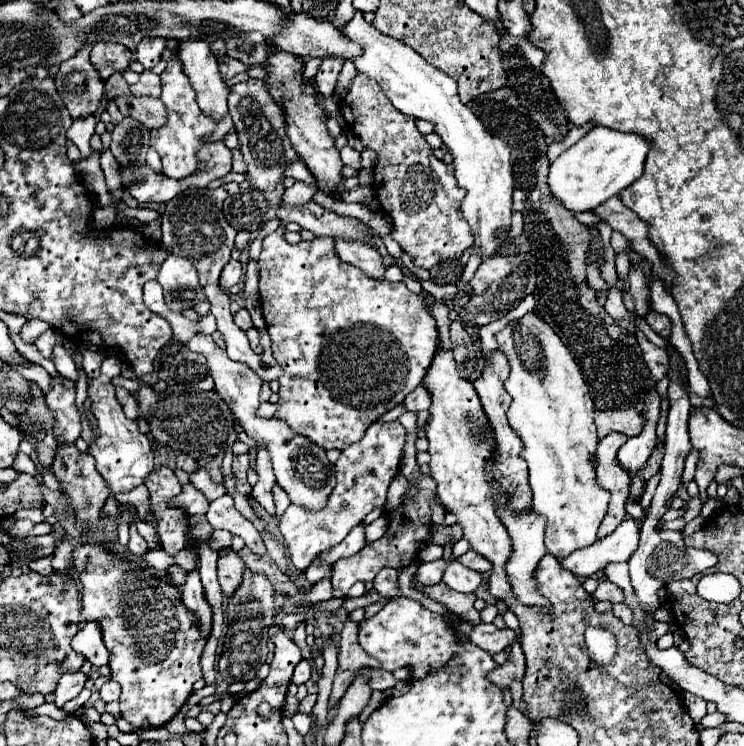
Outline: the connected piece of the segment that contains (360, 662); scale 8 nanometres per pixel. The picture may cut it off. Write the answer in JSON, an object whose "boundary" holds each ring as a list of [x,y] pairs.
{"boundary":[[[347,618],[343,632],[341,632],[341,638],[339,638],[339,666],[337,666],[333,690],[329,696],[329,708],[335,708],[339,704],[345,690],[353,684],[357,670],[361,670],[363,666],[383,668],[379,660],[373,660],[369,654],[365,654],[363,648],[359,648],[357,632],[359,632],[359,626]]]}

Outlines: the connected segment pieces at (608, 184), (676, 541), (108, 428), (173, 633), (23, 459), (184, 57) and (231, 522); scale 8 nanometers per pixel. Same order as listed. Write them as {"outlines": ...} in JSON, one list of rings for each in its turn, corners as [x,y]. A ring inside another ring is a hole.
{"outlines":[[[[595,126],[551,164],[547,180],[551,196],[569,212],[591,212],[611,196],[617,196],[643,174],[649,148],[651,144],[643,136]]],[[[649,508],[646,519],[640,533],[639,548],[629,558],[629,572],[631,572],[631,584],[637,592],[637,600],[641,602],[641,608],[657,608],[657,590],[667,584],[667,578],[693,578],[699,572],[705,572],[717,564],[717,556],[709,550],[695,550],[685,546],[681,532],[673,530],[661,530],[657,523],[666,513],[667,508]]],[[[105,358],[101,362],[101,374],[97,378],[91,378],[89,388],[87,388],[87,396],[91,400],[91,414],[95,418],[95,424],[89,424],[89,428],[93,432],[93,438],[89,440],[89,454],[97,460],[97,470],[101,472],[101,476],[111,486],[111,496],[105,502],[107,516],[103,518],[103,522],[105,522],[103,534],[105,534],[107,544],[111,548],[113,548],[113,542],[117,536],[115,516],[119,512],[119,506],[117,506],[117,500],[113,498],[113,492],[129,492],[135,486],[139,486],[153,472],[151,442],[147,440],[145,434],[139,432],[137,420],[129,420],[123,414],[123,408],[115,398],[115,386],[111,384],[111,380],[113,380],[113,376],[119,376],[119,372],[121,372],[121,362],[117,358]]],[[[89,530],[81,532],[81,538],[81,546],[77,546],[73,552],[73,566],[79,572],[79,580],[83,584],[81,618],[85,622],[97,622],[101,628],[103,642],[111,654],[111,678],[123,688],[119,698],[121,716],[135,728],[141,728],[143,724],[159,728],[181,710],[193,692],[193,684],[201,678],[199,658],[207,640],[201,636],[199,620],[195,612],[185,608],[181,590],[147,572],[141,560],[133,558],[129,552],[119,552],[119,548],[105,548],[105,544],[99,542]]],[[[19,451],[12,467],[20,472],[35,476],[38,472],[37,466],[29,456]]],[[[203,40],[181,42],[179,58],[183,64],[183,72],[189,76],[189,82],[197,92],[199,108],[215,122],[221,122],[229,114],[227,108],[229,88],[221,80],[217,58],[211,52],[209,42]]],[[[225,494],[217,500],[213,500],[209,506],[209,512],[207,512],[207,520],[213,528],[221,528],[221,530],[227,530],[235,536],[241,536],[245,540],[247,548],[253,550],[257,556],[263,556],[267,552],[259,530],[245,516],[241,516],[235,510],[231,496]]]]}

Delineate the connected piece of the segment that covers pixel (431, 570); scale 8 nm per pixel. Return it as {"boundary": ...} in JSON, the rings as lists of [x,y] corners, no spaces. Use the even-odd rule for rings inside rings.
{"boundary":[[[435,560],[435,562],[427,562],[427,564],[421,564],[417,568],[417,574],[415,574],[415,580],[425,584],[425,586],[431,586],[431,584],[437,584],[441,582],[443,578],[443,572],[445,572],[445,566],[447,566],[447,560]]]}

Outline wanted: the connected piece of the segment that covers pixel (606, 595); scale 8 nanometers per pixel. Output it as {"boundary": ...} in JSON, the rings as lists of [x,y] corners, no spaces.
{"boundary":[[[601,580],[597,590],[591,594],[593,600],[607,600],[607,602],[623,602],[623,592],[611,584],[609,580]]]}

